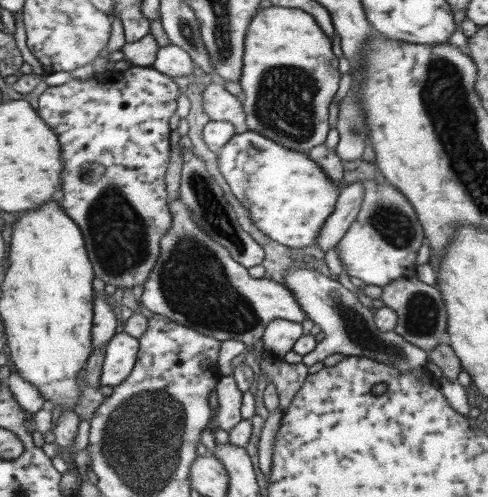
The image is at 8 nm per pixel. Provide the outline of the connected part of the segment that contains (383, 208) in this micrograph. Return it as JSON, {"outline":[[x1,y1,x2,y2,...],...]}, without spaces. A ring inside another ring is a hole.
{"outline":[[366,179,358,180,357,184,361,184,364,190,360,212,336,246,344,269,350,277,379,287,400,278,415,277,418,249,425,234,413,206,400,190,388,182,379,184]]}

